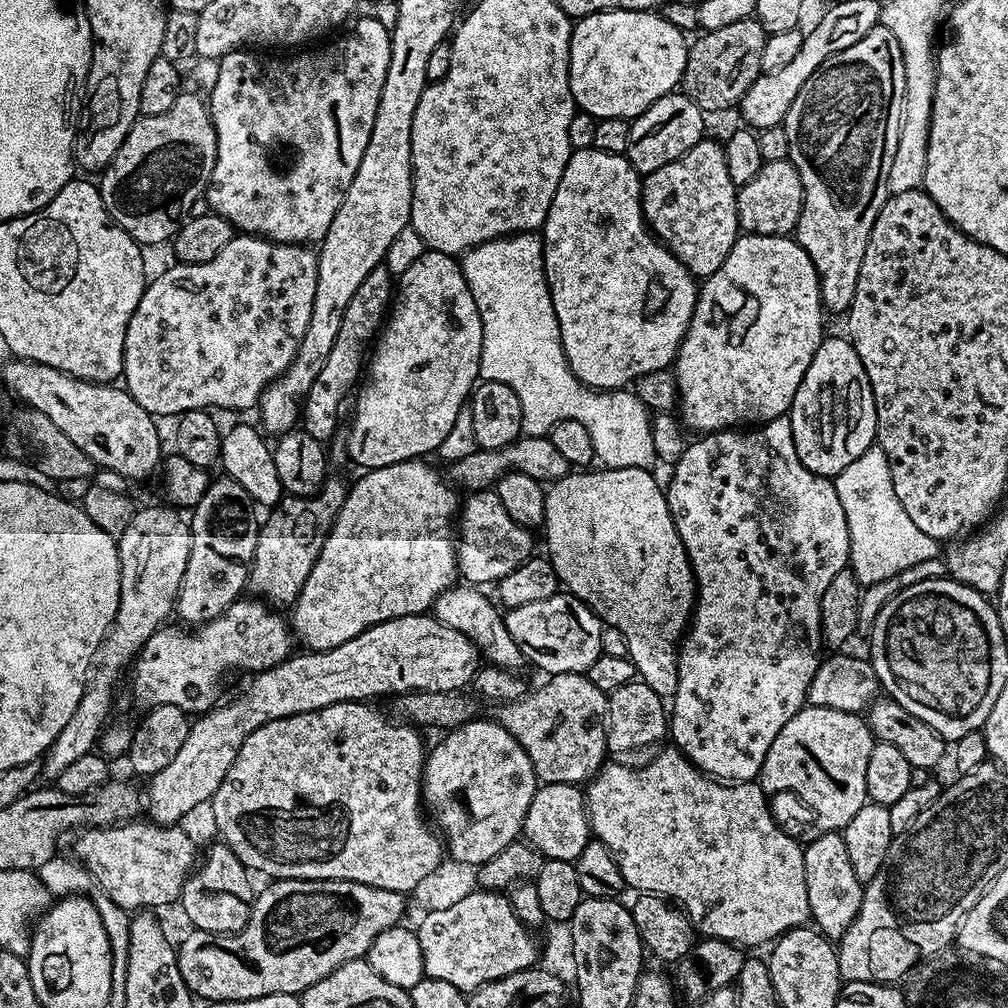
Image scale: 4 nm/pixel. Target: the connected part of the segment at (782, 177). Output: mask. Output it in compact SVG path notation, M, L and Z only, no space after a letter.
M791 160L764 162L750 182L739 185L736 209L740 231L750 236L792 236L803 205L802 178L798 178L798 170Z

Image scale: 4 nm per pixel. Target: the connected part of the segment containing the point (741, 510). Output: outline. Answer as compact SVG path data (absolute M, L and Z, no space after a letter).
M787 415L768 420L759 426L749 427L747 430L725 430L723 432L709 432L701 435L699 438L696 438L696 441L693 439L689 443L688 449L682 454L682 458L678 458L678 462L671 465L670 472L672 472L672 477L669 478L668 484L666 480L666 495L668 497L668 505L670 506L670 514L674 518L674 526L678 530L678 538L682 538L688 560L692 563L692 577L696 580L696 603L692 609L692 619L681 639L680 653L676 655L678 686L676 687L676 693L670 697L670 740L675 747L680 749L680 753L695 768L700 769L705 776L711 776L721 782L752 782L759 777L762 766L766 762L766 754L770 750L770 742L774 742L774 738L778 738L778 730L782 730L782 726L786 726L786 722L790 722L790 718L794 718L794 714L805 707L810 678L814 678L814 674L820 665L822 659L820 648L823 649L825 647L822 618L819 612L819 607L822 606L822 594L825 593L826 586L830 585L831 579L849 567L848 551L850 550L850 534L846 526L846 514L842 510L842 502L838 502L838 490L835 483L829 477L814 474L810 470L806 470L806 466L802 466L802 462L798 458L798 450L794 446L792 422Z

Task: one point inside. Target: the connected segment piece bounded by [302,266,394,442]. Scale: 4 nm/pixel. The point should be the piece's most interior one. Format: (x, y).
(365, 314)

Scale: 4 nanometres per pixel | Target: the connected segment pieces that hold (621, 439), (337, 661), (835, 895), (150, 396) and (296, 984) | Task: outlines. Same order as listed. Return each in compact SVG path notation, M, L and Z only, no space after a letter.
M517 232L506 236L499 236L496 240L488 240L484 244L479 244L469 248L463 253L460 260L460 268L464 272L466 282L470 286L470 294L474 294L474 302L478 306L478 314L482 318L482 354L480 355L480 375L483 379L494 382L506 382L514 394L518 394L518 402L522 402L522 426L521 433L526 436L548 436L555 424L573 420L580 423L585 430L590 433L590 442L594 442L596 460L605 468L646 468L649 470L657 467L658 461L654 450L654 434L652 433L653 413L645 404L636 397L632 390L601 390L598 388L588 388L570 370L568 359L562 346L562 338L558 330L558 318L554 314L554 302L546 282L544 273L544 241L536 232Z
M421 614L418 616L403 616L386 622L378 622L362 634L350 638L350 642L342 642L342 646L334 646L334 650L322 650L321 652L301 651L283 660L278 666L274 666L265 672L257 672L251 677L248 689L237 700L221 703L212 709L197 715L191 721L186 742L174 754L174 762L158 774L154 774L147 781L148 796L146 792L146 812L153 821L160 826L176 826L181 823L183 816L188 816L199 804L207 805L212 795L222 786L222 778L234 766L236 752L246 742L254 730L258 730L268 720L278 718L290 718L294 714L306 714L314 710L322 710L331 704L338 702L375 701L375 696L395 697L402 692L460 692L467 689L476 672L482 666L480 651L466 638L466 634L458 634L450 626L436 620L435 615Z
M822 832L813 837L809 844L803 845L810 920L829 940L836 942L862 906L864 884L854 874L854 866L850 866L850 854L846 854L846 842L840 832Z
M236 234L225 248L210 258L210 262L201 264L173 263L173 268L168 268L156 281L149 283L142 294L142 302L138 302L138 310L130 318L130 326L126 328L126 346L124 347L124 371L122 384L126 391L146 410L153 418L160 416L179 417L185 412L202 408L217 410L216 408L252 408L260 403L260 396L265 388L283 376L284 372L292 365L296 357L298 346L306 334L306 326L310 326L310 314L314 310L314 290L318 290L318 256L311 247L278 244L275 240L265 240L251 234Z
M276 880L273 888L268 888L264 893L255 897L252 906L250 922L235 936L216 936L212 932L189 931L189 936L181 944L178 944L176 964L180 967L182 978L186 986L191 990L193 997L201 1001L209 1000L249 1000L250 998L262 998L270 994L303 994L311 985L317 984L322 978L326 978L335 968L342 966L351 960L367 957L370 946L378 934L387 928L395 928L401 923L404 916L405 893L394 890L382 890L374 886L366 886L362 882L346 882L345 880Z

